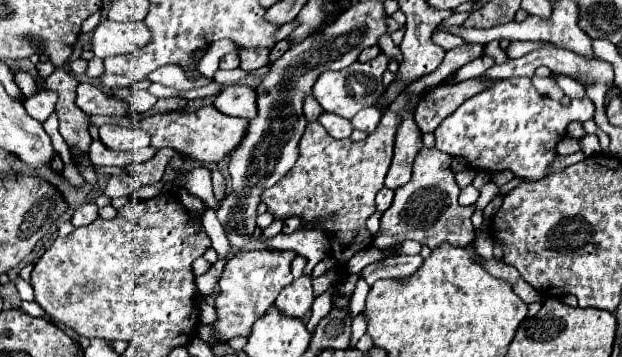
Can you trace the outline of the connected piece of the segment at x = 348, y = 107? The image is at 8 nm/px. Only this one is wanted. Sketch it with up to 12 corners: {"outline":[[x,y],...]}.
{"outline":[[388,57],[326,71],[312,95],[352,119],[384,93]]}

